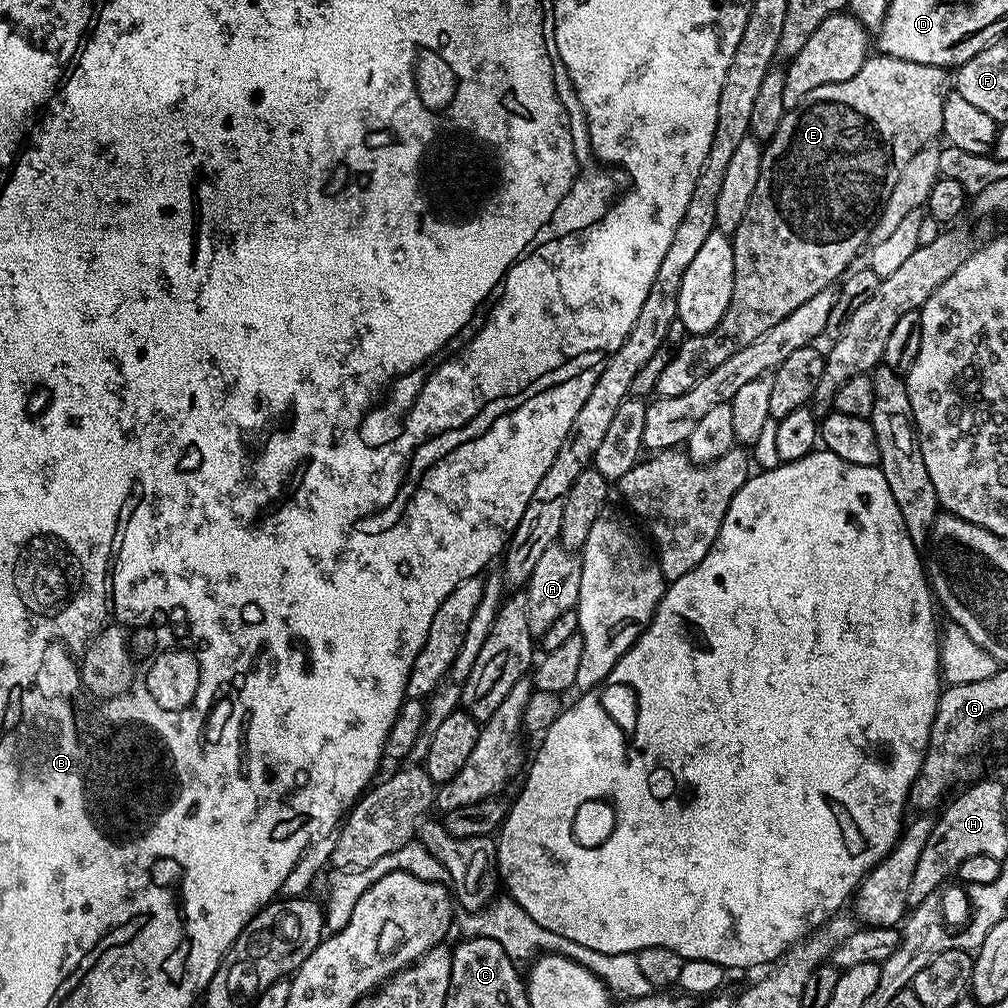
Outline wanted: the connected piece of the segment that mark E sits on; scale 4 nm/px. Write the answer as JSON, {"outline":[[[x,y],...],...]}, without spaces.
{"outline":[[[872,54],[854,78],[818,86],[806,94],[803,102],[785,111],[778,130],[763,145],[762,170],[750,206],[746,206],[746,215],[731,233],[734,290],[730,294],[730,306],[726,306],[726,314],[722,314],[714,330],[701,336],[683,337],[680,349],[670,355],[658,377],[654,391],[657,397],[686,394],[686,390],[698,386],[710,370],[718,370],[726,358],[738,354],[742,346],[750,346],[750,342],[766,334],[766,330],[778,326],[786,314],[794,314],[794,310],[798,310],[802,302],[810,302],[814,294],[829,291],[857,263],[856,255],[865,251],[872,227],[890,198],[890,190],[894,190],[898,182],[898,174],[902,174],[906,162],[910,162],[918,150],[929,147],[935,141],[932,139],[941,135],[942,106],[946,106],[949,91],[950,76],[945,69]]]}

